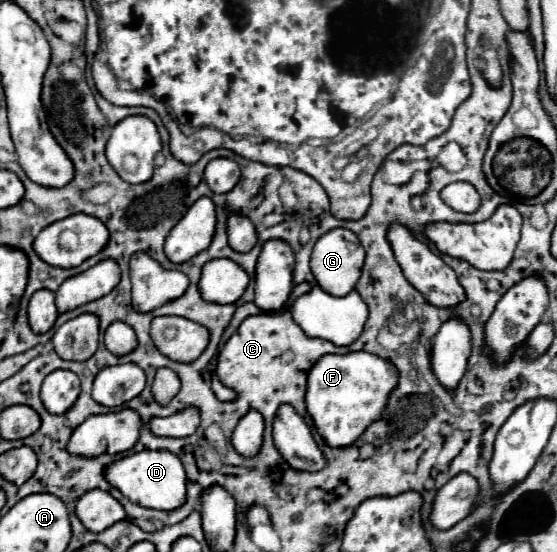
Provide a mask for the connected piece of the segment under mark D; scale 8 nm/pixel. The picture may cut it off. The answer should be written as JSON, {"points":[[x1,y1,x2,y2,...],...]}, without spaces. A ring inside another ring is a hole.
{"points":[[144,450,124,456,104,468,104,478,108,478,108,484,118,488,126,498,146,508,174,510,186,502,186,472,180,458,176,458,172,452]]}

